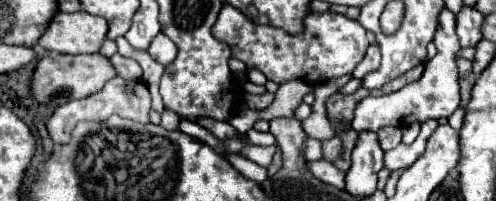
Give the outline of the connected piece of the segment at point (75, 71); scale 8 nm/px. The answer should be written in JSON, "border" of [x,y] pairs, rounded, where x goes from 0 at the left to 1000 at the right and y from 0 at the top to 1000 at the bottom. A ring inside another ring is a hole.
{"border":[[[183,264],[183,274],[111,274],[111,284],[87,284],[67,363],[67,473],[79,512],[103,512],[111,502],[115,522],[127,522],[131,502],[143,493],[167,493],[183,463],[196,463],[208,443],[224,383],[232,383],[236,353],[224,323],[220,284],[204,264]]]}

